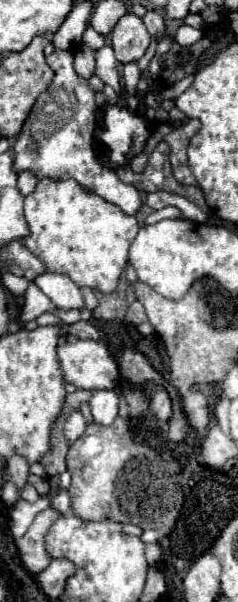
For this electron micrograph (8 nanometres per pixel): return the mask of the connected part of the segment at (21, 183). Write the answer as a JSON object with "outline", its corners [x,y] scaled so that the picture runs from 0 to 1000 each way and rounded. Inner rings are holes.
{"outline":[[[105,282],[105,286],[88,286],[88,289],[80,289],[71,312],[80,312],[80,319],[88,319],[97,326],[113,326],[122,319],[139,319],[147,306],[155,306],[155,292],[147,292],[130,282]]]}

